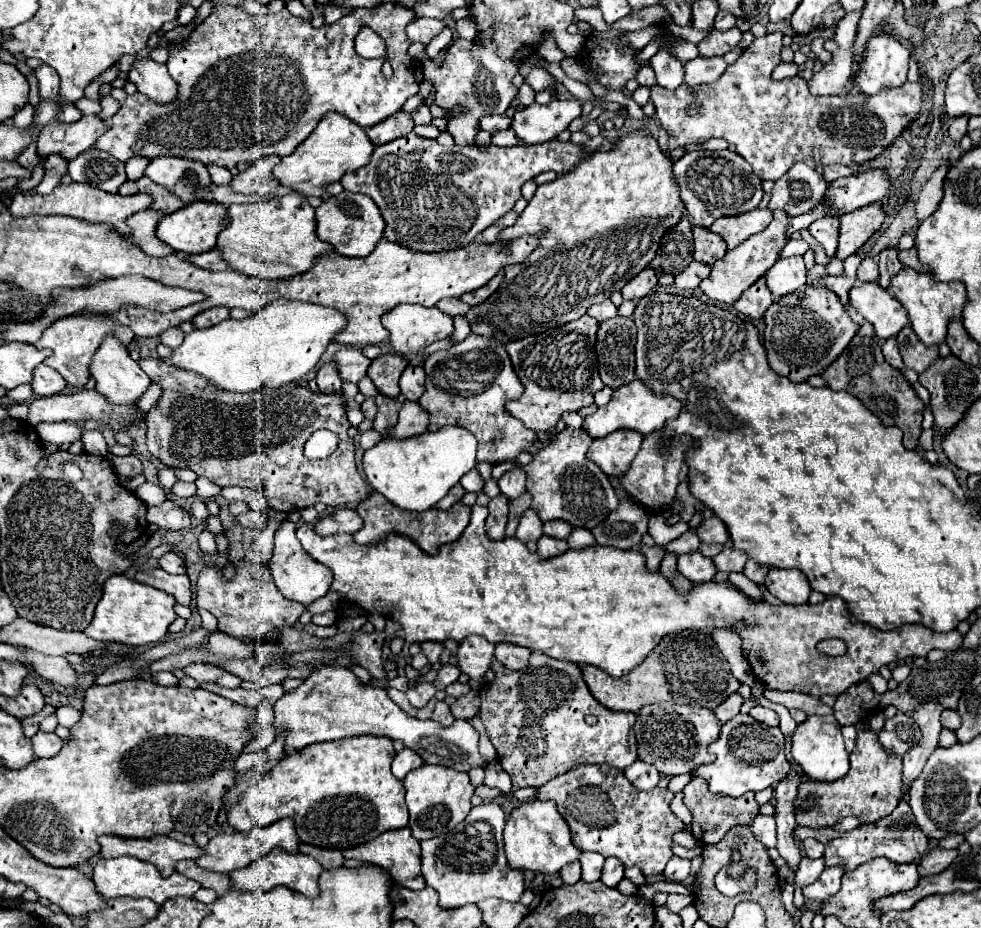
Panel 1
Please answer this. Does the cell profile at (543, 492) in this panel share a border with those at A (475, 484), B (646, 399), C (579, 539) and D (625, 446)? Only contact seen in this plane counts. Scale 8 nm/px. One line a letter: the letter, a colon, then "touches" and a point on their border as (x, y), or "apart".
A: apart
B: touches (587, 433)
C: touches (583, 527)
D: touches (594, 461)

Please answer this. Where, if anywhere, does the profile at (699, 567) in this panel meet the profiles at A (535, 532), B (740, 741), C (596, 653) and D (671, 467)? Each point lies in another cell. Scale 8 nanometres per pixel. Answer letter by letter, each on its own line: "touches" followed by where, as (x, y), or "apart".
A: apart
B: apart
C: touches (702, 583)
D: apart

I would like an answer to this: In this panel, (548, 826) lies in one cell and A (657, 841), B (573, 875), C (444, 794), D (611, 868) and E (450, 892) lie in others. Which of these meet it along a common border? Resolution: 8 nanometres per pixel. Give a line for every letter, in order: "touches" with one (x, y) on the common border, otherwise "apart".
A: touches (564, 818)
B: touches (567, 864)
C: apart
D: apart
E: touches (503, 848)

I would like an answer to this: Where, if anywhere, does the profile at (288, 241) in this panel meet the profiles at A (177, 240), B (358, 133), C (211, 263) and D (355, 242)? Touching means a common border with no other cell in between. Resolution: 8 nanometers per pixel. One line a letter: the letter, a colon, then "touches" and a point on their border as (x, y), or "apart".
A: touches (224, 227)
B: touches (295, 191)
C: touches (223, 256)
D: touches (317, 234)

